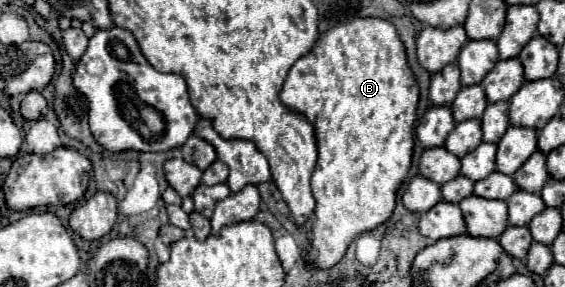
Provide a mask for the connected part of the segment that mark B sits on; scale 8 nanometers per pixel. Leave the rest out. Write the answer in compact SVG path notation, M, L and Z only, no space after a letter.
M353 17L333 25L317 39L313 49L291 67L281 91L281 101L307 115L315 127L319 145L319 159L311 177L311 191L317 203L311 247L319 251L313 267L329 269L337 265L359 233L371 231L391 217L397 189L411 169L419 93L395 25L379 17Z

